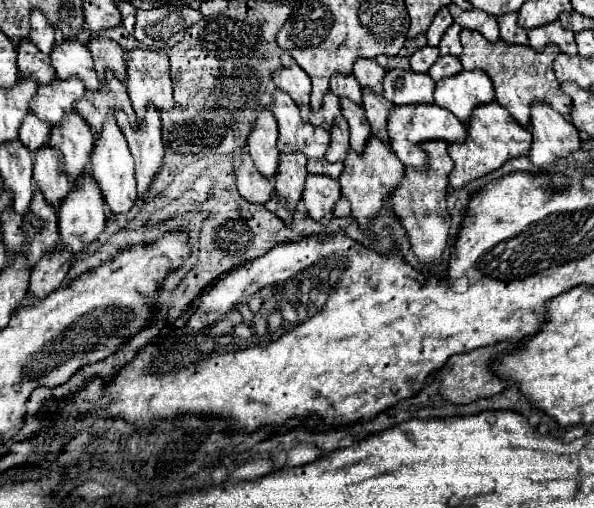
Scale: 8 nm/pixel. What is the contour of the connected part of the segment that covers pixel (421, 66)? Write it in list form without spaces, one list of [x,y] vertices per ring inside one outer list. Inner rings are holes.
[[[427,45],[411,55],[411,69],[415,73],[425,73],[437,61],[437,57],[439,57],[439,49]]]

